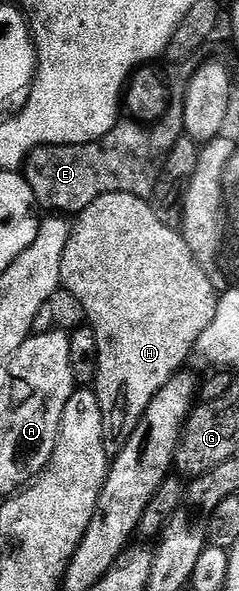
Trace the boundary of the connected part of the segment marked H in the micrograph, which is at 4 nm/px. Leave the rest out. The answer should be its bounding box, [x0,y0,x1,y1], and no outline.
[61,193,219,441]

